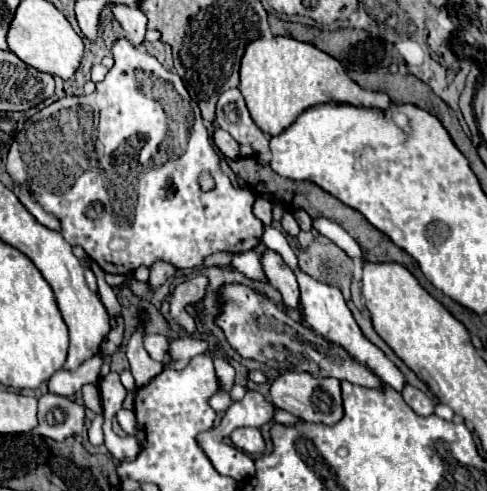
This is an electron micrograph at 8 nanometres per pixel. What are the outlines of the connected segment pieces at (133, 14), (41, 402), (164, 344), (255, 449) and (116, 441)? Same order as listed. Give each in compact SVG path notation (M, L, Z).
M110 4L110 12L114 18L120 22L124 32L128 34L126 38L134 44L140 44L144 40L146 32L146 16L134 8L134 6L124 6L124 4Z
M44 394L38 398L38 426L34 428L34 434L48 436L52 440L66 440L82 430L84 406L54 394Z
M146 334L144 336L144 348L150 354L152 360L164 360L166 352L168 352L168 340L162 334Z
M250 426L236 428L236 432L232 432L230 438L232 444L246 454L260 454L264 450L264 438L258 428L250 428Z
M104 422L104 444L108 448L108 452L116 458L116 460L130 460L140 452L140 442L136 440L136 436L116 436L114 432L108 430L108 424Z

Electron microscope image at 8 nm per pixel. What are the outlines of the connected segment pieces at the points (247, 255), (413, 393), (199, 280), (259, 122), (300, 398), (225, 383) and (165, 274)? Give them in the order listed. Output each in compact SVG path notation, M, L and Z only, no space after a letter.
M254 250L242 252L242 254L234 254L232 266L242 272L244 276L252 278L252 280L266 280L264 272L262 272L262 264L258 262L258 254Z
M406 384L404 390L402 390L402 396L404 396L406 404L408 404L416 414L428 416L428 414L434 412L434 406L436 406L436 404L434 404L422 390L418 390L418 388Z
M196 276L192 280L186 280L186 282L178 284L174 288L172 296L170 296L170 316L186 334L194 334L196 332L194 320L186 312L186 306L194 304L196 300L202 298L206 284L208 284L208 280L204 276Z
M260 36L260 40L252 40L244 50L240 62L240 92L246 100L246 106L252 114L256 126L274 136L280 134L286 126L290 126L296 116L322 102L348 102L354 106L378 106L388 108L390 98L386 92L364 90L356 84L342 68L342 64L320 52L314 44L290 38L290 36Z
M284 372L270 384L270 398L274 406L306 422L336 424L344 414L340 398L340 380L336 378L316 378L308 372Z
M214 360L214 368L216 368L216 378L220 380L220 390L230 392L234 384L234 368L224 360Z
M156 262L152 268L150 268L150 278L148 278L148 286L152 290L160 288L170 276L176 274L176 268L172 264L166 264L166 262Z

